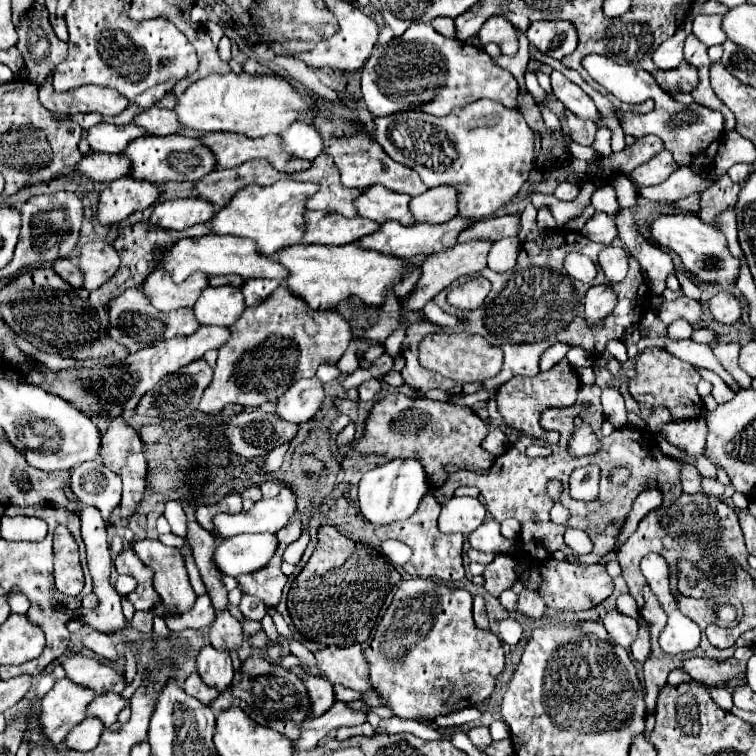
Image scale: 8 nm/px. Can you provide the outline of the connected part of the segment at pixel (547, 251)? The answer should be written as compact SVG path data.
M560 231L540 233L534 241L522 243L522 249L518 253L520 261L512 271L494 273L490 267L482 271L482 275L490 279L492 291L482 307L466 313L466 325L470 325L470 333L486 337L488 343L498 345L504 351L504 367L500 375L488 379L484 383L484 389L498 389L514 375L536 375L542 351L558 341L568 345L582 345L584 349L588 349L588 353L602 355L606 341L620 339L624 329L636 325L646 311L650 289L642 277L636 259L630 259L626 279L612 287L618 297L614 313L604 317L602 323L598 323L596 327L590 327L584 317L584 295L588 287L596 285L596 279L594 283L572 279L564 269L566 251L576 251L576 235L568 235L566 239L566 235Z

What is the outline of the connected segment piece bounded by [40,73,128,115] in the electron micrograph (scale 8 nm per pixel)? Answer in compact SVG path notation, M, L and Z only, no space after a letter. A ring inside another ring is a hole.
M52 73L40 85L40 103L56 113L92 113L98 111L102 115L118 115L126 109L128 101L108 87L82 85L74 87L66 93L56 93L52 87Z

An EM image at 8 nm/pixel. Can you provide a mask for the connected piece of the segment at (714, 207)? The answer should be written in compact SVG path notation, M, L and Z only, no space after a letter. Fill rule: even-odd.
M722 175L714 185L710 185L704 191L704 211L700 213L700 219L718 227L716 217L720 215L720 211L730 211L736 207L738 193L740 193L740 185L732 183L728 175Z

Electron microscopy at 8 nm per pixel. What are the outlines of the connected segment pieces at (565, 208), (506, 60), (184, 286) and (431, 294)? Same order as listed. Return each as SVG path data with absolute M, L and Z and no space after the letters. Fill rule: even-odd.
M586 181L582 191L580 191L580 195L574 201L560 201L554 195L543 195L541 193L531 193L529 197L537 210L542 205L548 205L552 215L554 215L554 219L556 219L556 225L564 227L564 223L568 223L568 219L574 221L576 217L582 215L582 211L590 205L590 197L592 197L594 191L596 191L596 185Z
M518 28L517 35L519 40L519 50L514 56L506 56L501 54L499 57L492 57L492 61L500 67L510 71L518 82L520 93L527 91L525 85L524 74L530 57L529 41L526 35Z
M152 271L144 283L142 283L142 293L150 299L150 303L158 311L174 311L182 307L192 307L196 299L200 297L200 291L208 285L208 275L190 275L184 283L176 285L164 271Z
M468 241L468 243L462 243L462 245L454 245L442 253L434 253L430 255L422 267L420 267L420 279L414 287L414 291L406 297L406 299L400 299L400 307L404 311L422 311L422 307L432 301L442 289L446 289L448 285L452 285L456 279L464 277L464 275L476 275L478 271L482 271L486 267L486 255L490 251L490 245L488 241Z

